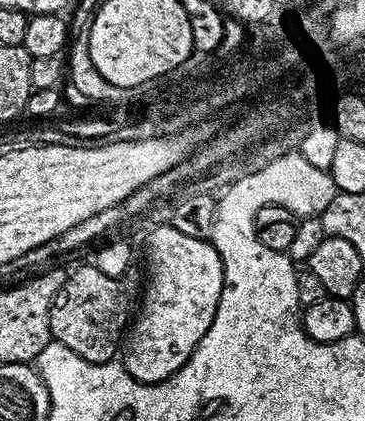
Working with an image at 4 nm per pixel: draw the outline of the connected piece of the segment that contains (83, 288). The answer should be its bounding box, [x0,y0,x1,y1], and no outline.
[51,266,129,362]

